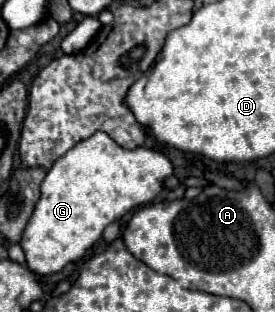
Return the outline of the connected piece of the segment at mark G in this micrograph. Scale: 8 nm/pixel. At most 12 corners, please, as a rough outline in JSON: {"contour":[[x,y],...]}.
{"contour":[[106,132],[46,172],[20,246],[34,274],[154,200],[172,162]]}

